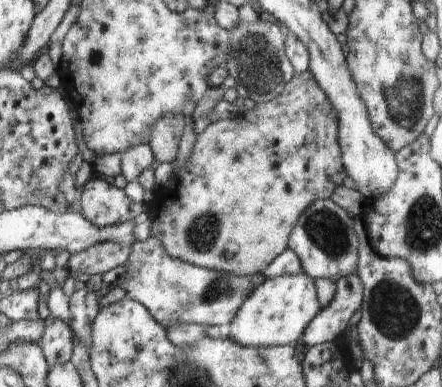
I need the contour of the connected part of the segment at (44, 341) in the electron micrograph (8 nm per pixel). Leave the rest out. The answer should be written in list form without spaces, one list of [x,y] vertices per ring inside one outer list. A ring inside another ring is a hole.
[[[50,316],[43,321],[43,335],[37,344],[42,349],[46,362],[51,367],[66,364],[71,359],[74,346],[74,333],[69,323]]]

